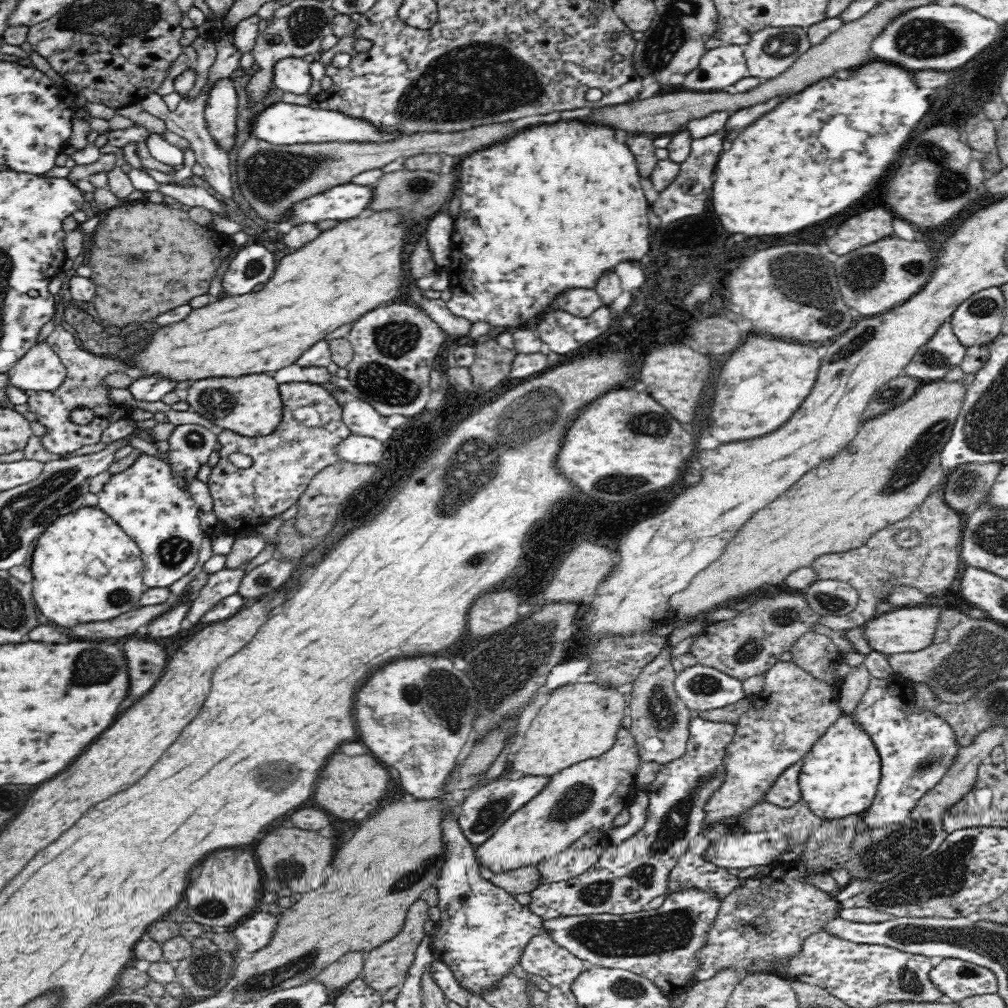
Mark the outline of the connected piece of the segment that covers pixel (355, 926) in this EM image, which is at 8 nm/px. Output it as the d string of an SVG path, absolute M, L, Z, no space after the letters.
M516 716L504 719L497 727L490 729L483 739L471 743L447 776L442 798L412 800L412 802L398 800L388 804L386 808L376 812L366 824L362 824L362 828L356 830L354 836L348 842L344 842L342 848L338 850L330 866L334 868L334 874L326 880L326 884L320 886L318 890L302 894L302 898L294 905L282 910L278 916L279 924L271 944L252 953L251 958L236 958L231 977L234 981L235 993L233 1003L238 1005L259 1002L272 992L280 992L280 990L312 981L319 972L348 952L365 954L380 944L393 940L404 929L407 910L440 878L440 872L446 861L446 850L444 850L446 844L442 840L440 822L446 812L456 812L461 804L454 799L454 792L464 792L480 786L482 774L500 756L500 752L508 744L508 734L516 730L516 724L518 724Z

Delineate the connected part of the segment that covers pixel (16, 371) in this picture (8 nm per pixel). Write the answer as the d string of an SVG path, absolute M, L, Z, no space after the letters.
M37 342L7 372L10 386L23 392L54 391L64 383L67 370L47 342Z

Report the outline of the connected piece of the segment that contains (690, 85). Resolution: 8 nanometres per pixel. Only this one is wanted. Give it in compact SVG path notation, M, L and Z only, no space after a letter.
M730 44L708 49L680 86L686 91L724 90L736 84L737 80L749 76L744 46Z

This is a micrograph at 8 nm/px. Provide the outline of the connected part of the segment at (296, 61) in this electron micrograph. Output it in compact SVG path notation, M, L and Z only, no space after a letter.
M294 56L278 60L274 66L273 84L280 90L292 94L314 91L309 63Z

